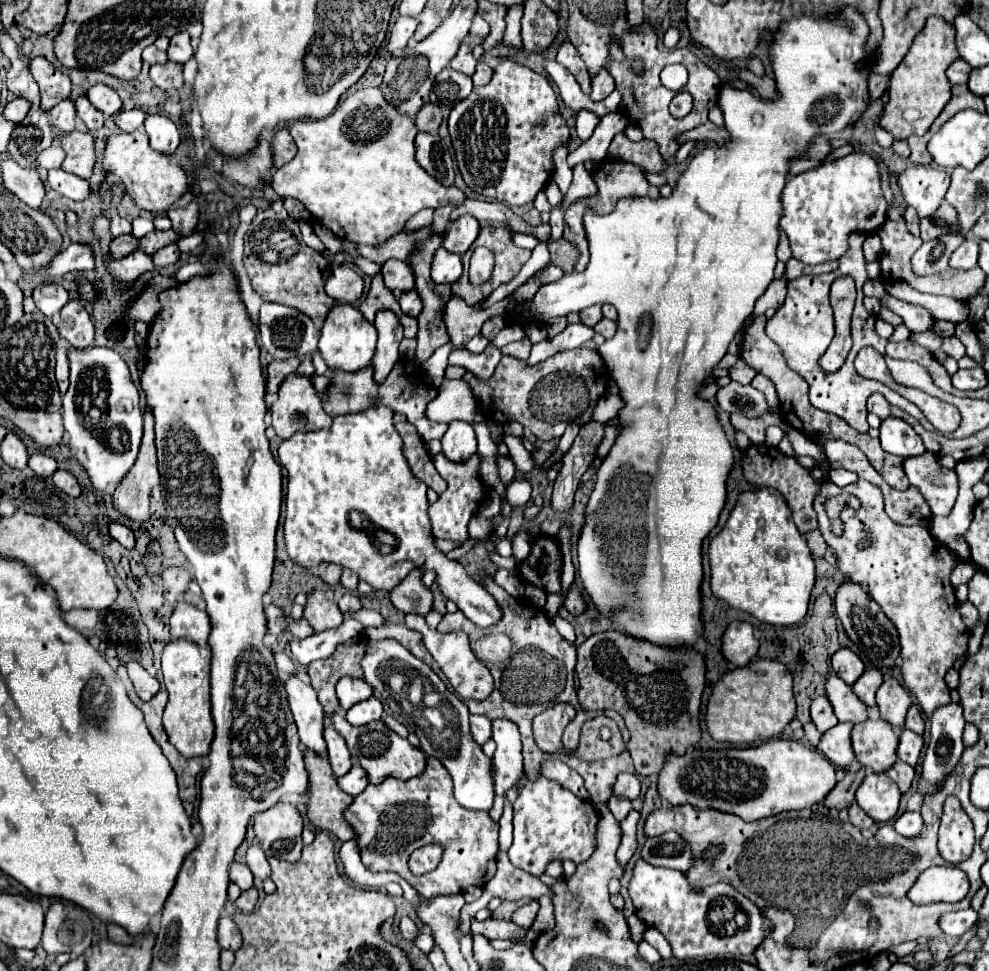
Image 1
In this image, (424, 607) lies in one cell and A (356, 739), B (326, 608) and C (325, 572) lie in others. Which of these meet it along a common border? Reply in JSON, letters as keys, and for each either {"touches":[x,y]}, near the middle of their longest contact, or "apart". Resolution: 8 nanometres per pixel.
{"A":"apart","B":"apart","C":"apart"}

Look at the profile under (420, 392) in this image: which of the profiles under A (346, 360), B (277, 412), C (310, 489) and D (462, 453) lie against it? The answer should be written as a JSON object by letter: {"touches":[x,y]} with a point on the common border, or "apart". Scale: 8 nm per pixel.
{"A":{"touches":[352,372]},"B":{"touches":[325,411]},"C":{"touches":[365,409]},"D":{"touches":[445,431]}}

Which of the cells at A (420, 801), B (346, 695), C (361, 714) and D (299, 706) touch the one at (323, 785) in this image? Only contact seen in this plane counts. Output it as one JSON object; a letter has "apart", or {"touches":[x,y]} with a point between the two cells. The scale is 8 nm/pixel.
{"A":{"touches":[347,821]},"B":"apart","C":"apart","D":{"touches":[315,752]}}

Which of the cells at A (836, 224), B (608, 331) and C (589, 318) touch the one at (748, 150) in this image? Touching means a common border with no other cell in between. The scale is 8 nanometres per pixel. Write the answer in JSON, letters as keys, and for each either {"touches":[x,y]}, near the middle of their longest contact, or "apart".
{"A":{"touches":[782,204]},"B":{"touches":[614,333]},"C":{"touches":[590,306]}}

